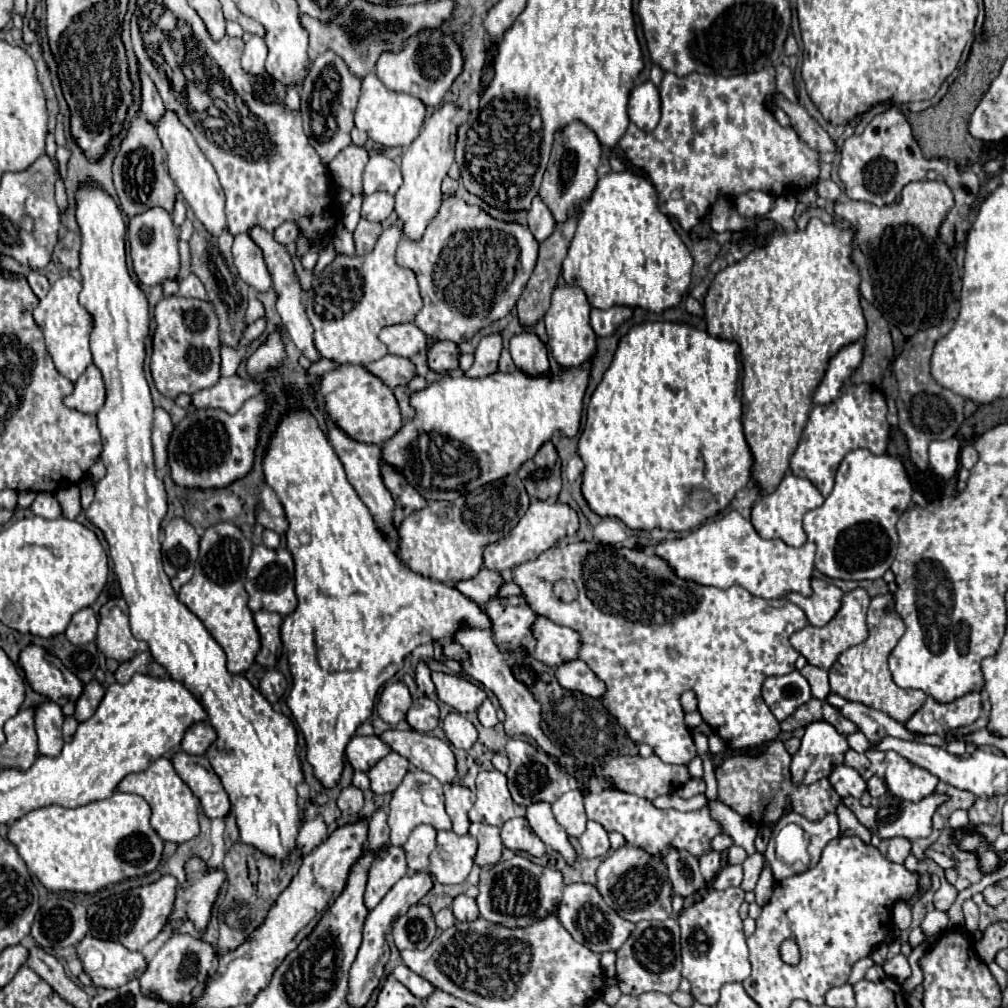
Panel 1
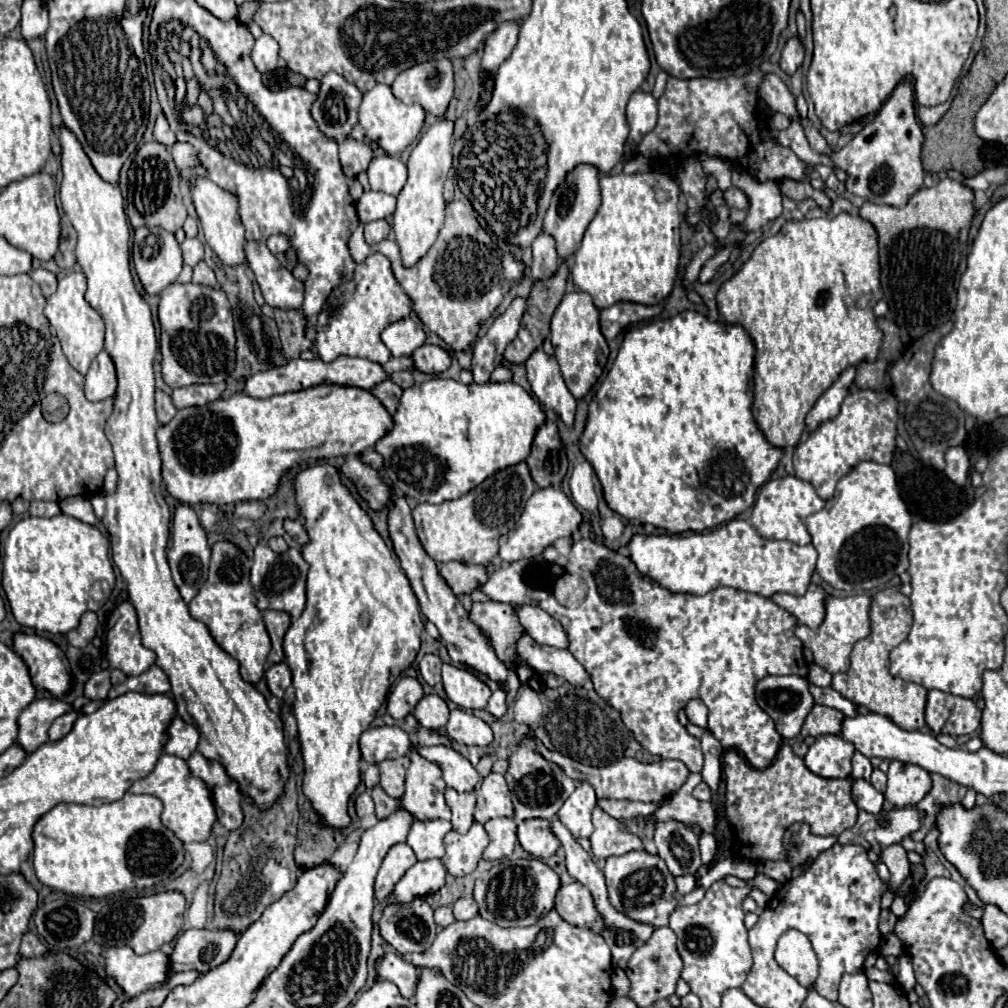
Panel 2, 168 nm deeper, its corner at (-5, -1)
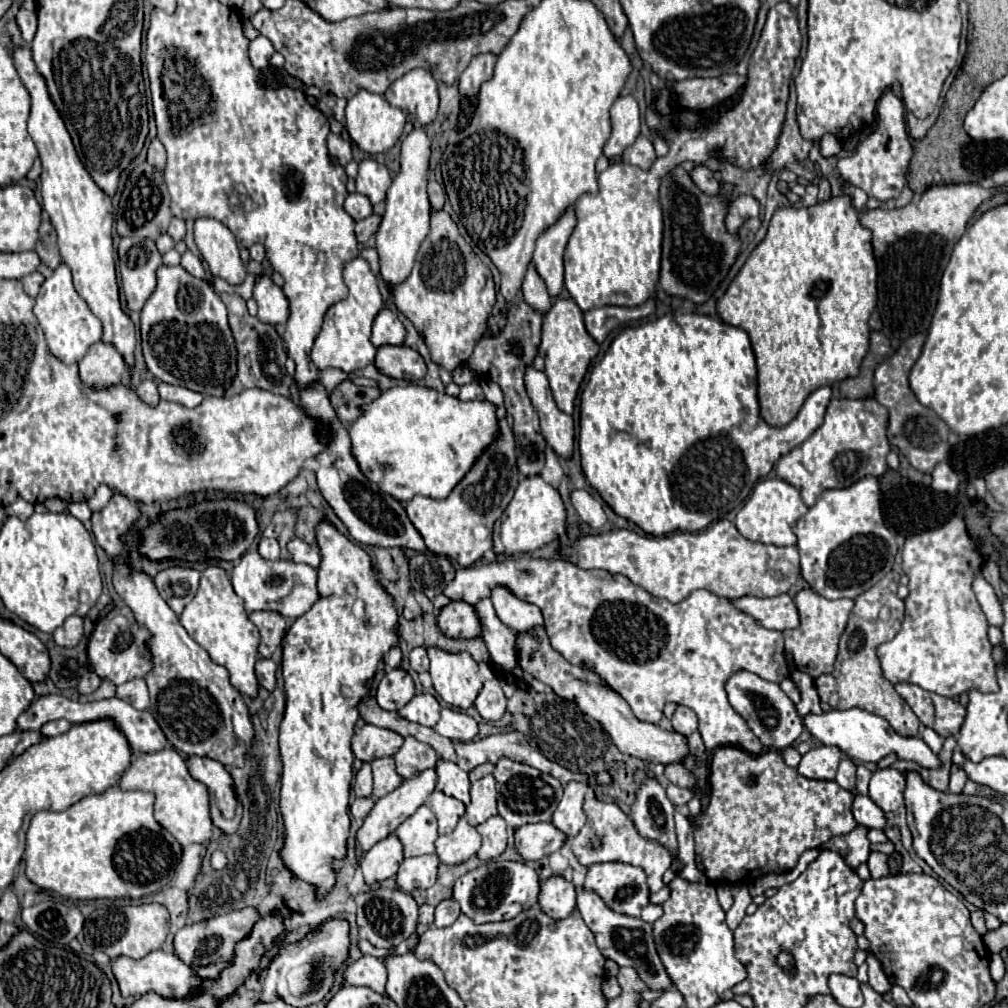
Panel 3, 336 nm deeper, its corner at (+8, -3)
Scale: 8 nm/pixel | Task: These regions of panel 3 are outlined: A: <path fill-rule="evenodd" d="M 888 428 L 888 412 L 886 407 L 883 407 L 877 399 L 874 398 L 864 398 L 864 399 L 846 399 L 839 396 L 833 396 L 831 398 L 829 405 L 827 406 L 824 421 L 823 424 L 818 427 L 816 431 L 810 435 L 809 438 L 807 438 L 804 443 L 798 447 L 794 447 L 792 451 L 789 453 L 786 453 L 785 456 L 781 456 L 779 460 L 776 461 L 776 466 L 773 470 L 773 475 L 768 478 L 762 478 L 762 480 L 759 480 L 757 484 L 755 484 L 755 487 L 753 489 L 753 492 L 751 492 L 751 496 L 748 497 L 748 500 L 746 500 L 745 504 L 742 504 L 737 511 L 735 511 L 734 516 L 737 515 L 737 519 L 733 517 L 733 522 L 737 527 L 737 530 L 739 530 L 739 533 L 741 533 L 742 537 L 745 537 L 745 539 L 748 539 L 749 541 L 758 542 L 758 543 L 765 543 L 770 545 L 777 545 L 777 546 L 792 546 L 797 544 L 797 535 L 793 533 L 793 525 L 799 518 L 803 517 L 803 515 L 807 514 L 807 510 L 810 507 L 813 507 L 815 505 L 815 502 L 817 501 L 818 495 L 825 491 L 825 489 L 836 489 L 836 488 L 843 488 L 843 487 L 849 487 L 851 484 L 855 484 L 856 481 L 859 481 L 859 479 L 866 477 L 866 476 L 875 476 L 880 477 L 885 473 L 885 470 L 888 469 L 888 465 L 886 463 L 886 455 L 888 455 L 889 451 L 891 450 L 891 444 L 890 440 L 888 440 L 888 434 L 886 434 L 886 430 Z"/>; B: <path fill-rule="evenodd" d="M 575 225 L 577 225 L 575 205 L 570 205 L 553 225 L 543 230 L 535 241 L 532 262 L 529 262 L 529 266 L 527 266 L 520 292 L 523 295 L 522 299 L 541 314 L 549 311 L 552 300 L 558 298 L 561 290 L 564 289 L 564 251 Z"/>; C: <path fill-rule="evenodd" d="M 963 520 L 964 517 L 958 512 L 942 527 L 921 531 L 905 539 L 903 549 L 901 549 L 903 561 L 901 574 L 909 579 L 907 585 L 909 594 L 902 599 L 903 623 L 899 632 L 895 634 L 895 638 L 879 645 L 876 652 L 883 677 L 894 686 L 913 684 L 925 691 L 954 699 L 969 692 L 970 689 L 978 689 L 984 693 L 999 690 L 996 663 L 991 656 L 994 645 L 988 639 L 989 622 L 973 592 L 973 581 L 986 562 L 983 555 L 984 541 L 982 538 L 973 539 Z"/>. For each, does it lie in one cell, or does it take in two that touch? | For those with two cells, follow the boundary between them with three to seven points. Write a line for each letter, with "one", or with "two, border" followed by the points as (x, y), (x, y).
A: two, border (774, 474), (786, 480), (797, 489), (802, 503), (807, 508)
B: two, border (531, 262), (534, 264), (536, 272), (546, 286), (548, 293), (553, 298)
C: one

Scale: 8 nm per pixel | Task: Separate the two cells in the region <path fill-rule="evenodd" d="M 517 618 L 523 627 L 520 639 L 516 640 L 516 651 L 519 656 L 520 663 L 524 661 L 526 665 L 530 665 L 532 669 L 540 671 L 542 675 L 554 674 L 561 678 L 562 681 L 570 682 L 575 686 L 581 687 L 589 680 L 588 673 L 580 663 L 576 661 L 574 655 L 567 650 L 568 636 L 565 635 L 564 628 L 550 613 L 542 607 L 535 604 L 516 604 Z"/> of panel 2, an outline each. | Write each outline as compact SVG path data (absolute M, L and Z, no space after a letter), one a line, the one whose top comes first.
M516 604L513 607L523 632L528 633L536 643L555 649L568 648L568 636L564 628L544 608L535 604Z
M522 632L520 639L516 640L516 651L520 663L524 661L532 669L540 671L542 675L554 674L562 681L570 682L581 687L589 680L588 673L574 655L567 649L555 649L548 645L539 645L528 633Z

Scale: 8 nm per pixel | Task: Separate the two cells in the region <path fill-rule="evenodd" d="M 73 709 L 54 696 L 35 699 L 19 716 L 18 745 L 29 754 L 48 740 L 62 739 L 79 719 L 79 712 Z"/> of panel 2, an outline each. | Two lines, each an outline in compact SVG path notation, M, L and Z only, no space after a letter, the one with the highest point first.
M54 696L35 699L19 716L18 745L26 751L26 754L36 751L40 745L48 742L52 722L73 709L72 704L68 705Z
M74 710L60 715L60 718L56 718L49 727L49 740L56 741L65 737L77 719L79 719L79 712Z

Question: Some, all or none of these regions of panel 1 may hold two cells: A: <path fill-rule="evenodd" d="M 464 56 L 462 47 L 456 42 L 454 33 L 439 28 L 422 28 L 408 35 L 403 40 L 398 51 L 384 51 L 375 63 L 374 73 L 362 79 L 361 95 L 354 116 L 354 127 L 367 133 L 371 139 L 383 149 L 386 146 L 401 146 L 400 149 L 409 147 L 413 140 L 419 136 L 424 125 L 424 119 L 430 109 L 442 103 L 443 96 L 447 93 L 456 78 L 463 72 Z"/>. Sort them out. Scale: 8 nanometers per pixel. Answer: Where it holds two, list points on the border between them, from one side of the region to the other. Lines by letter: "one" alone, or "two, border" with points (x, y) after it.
A: two, border (374, 72), (387, 88), (410, 93), (429, 109)

